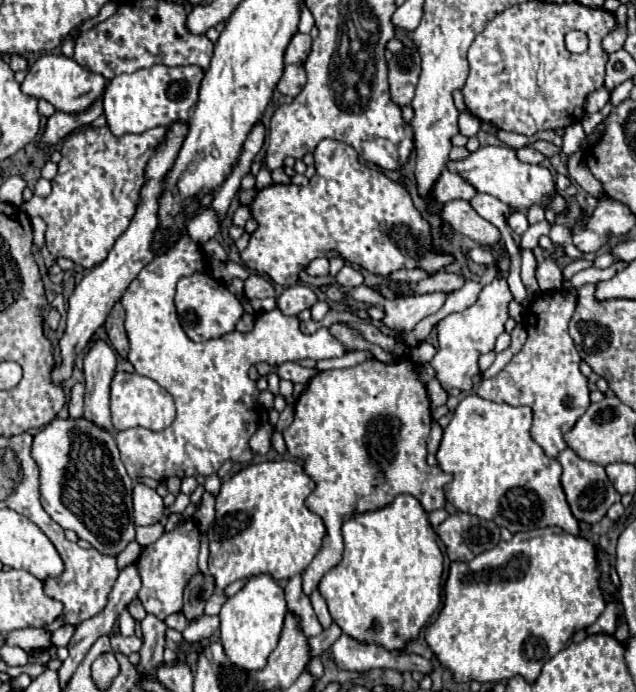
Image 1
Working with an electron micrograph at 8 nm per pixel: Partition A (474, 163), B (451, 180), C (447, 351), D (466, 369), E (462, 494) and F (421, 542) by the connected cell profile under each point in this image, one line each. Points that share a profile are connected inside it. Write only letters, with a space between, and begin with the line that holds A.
A
B
C D
E
F

